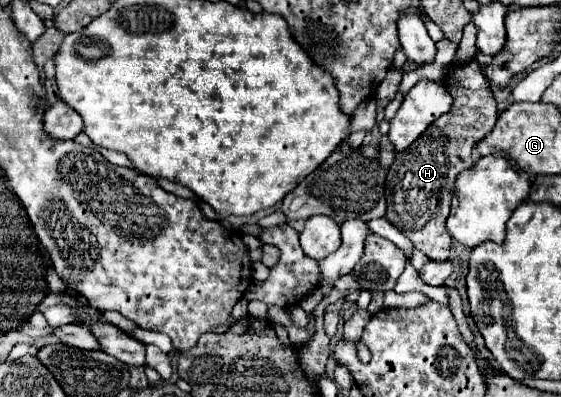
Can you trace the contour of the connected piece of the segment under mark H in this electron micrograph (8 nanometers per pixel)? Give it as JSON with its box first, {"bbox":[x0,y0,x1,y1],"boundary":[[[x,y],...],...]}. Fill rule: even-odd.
{"bbox":[386,61,498,261],"boundary":[[[478,61],[452,67],[446,81],[448,91],[454,95],[450,113],[432,123],[428,131],[424,131],[424,135],[412,143],[412,147],[396,153],[390,173],[386,175],[386,219],[400,229],[430,261],[448,261],[452,237],[446,229],[446,219],[450,213],[454,181],[460,171],[472,167],[472,147],[484,135],[488,135],[488,131],[492,131],[498,119],[492,91]]]}

